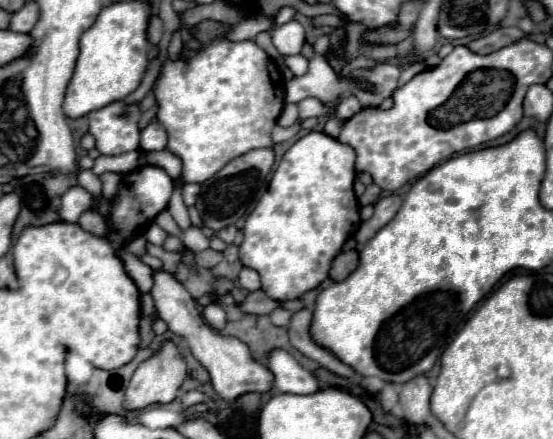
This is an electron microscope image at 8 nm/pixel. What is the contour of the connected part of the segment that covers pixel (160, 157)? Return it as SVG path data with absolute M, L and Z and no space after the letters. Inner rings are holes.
M167 150L149 152L147 162L153 164L153 166L161 166L171 178L177 178L181 174L181 160L177 156L173 156L173 154L169 154Z

